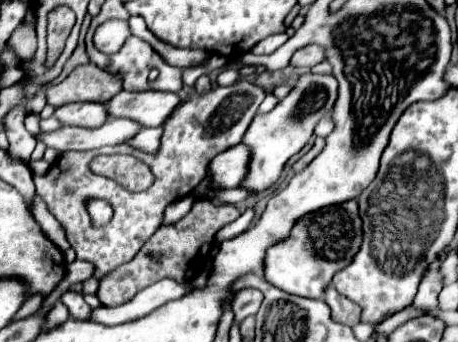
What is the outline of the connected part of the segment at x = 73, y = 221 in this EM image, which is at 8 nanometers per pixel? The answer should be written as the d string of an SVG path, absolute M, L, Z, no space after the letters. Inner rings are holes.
M235 82L227 88L213 88L207 94L193 96L191 100L183 102L169 118L163 122L163 136L161 146L155 154L147 154L133 146L115 146L115 148L99 148L87 152L67 152L57 158L57 162L41 176L35 176L37 194L47 202L49 212L61 222L71 242L71 248L77 254L77 260L91 262L95 266L93 276L101 280L117 266L135 258L141 246L153 236L153 232L163 222L165 208L185 198L193 192L193 188L205 178L207 162L217 156L219 152L235 146L241 142L247 126L251 124L259 104L263 102L265 92L263 88L249 84L249 82ZM99 154L133 154L139 160L151 166L155 174L155 182L149 190L133 194L123 192L121 184L107 182L107 178L97 176L91 172L89 162ZM91 198L107 200L113 208L113 218L103 228L91 226L91 216L87 214L87 202Z

